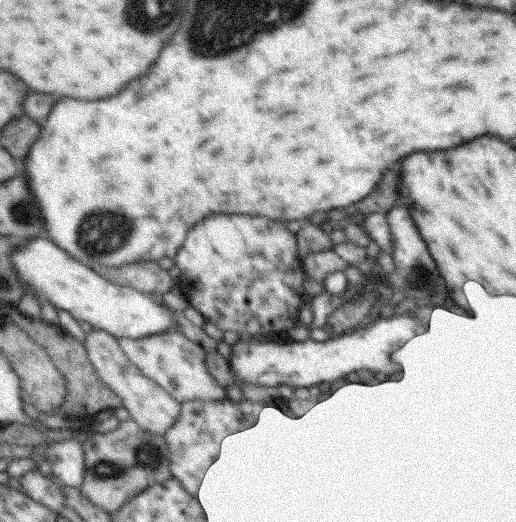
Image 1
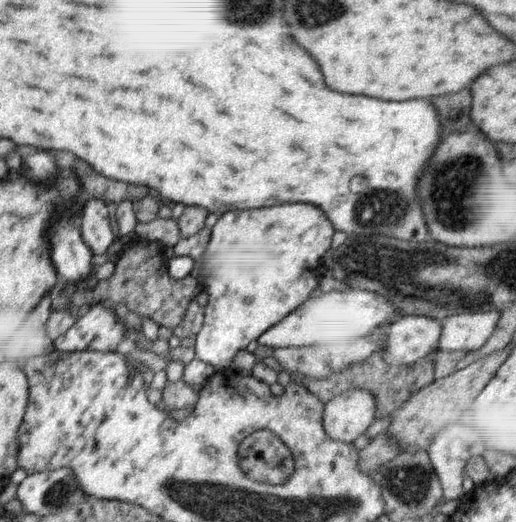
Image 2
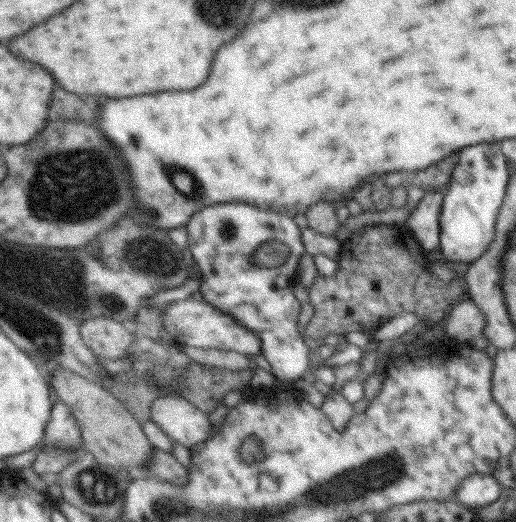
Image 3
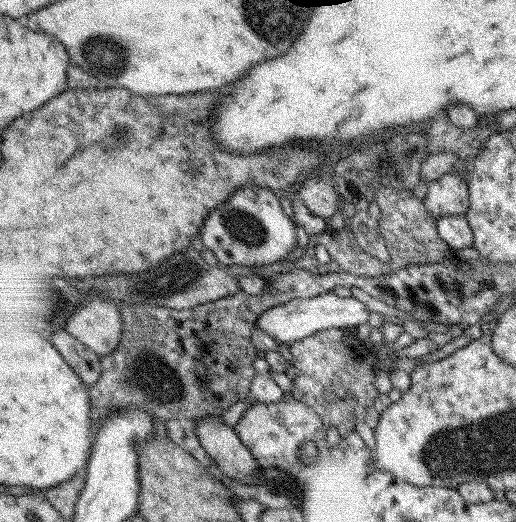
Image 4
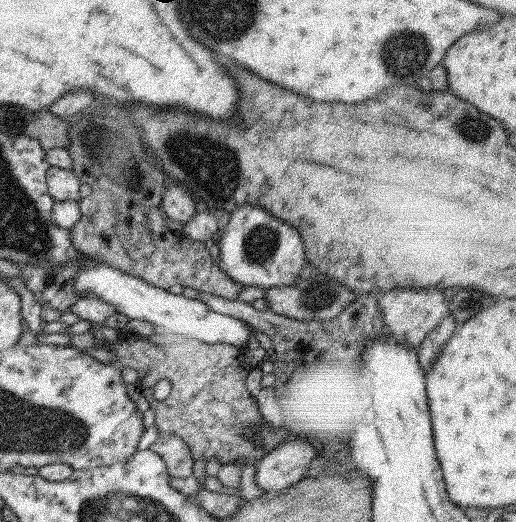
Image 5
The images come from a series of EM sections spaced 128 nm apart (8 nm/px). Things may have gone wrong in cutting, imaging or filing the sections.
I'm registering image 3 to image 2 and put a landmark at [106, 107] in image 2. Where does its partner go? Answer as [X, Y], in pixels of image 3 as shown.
[408, 111]

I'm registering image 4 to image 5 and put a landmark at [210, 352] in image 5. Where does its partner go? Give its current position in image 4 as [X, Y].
[319, 344]

